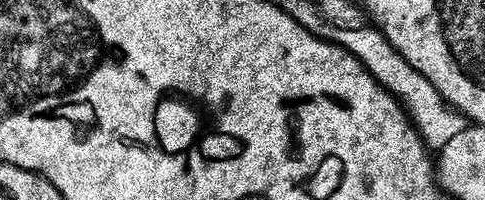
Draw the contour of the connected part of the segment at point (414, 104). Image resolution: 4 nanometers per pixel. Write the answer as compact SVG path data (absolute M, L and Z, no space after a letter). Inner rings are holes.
M317 21L314 26L314 32L320 38L325 38L327 42L335 42L346 52L350 52L355 58L361 62L370 76L378 84L382 84L382 88L386 88L393 94L404 107L404 112L408 116L408 121L415 126L416 131L420 134L424 145L438 152L450 139L458 136L458 132L462 132L466 125L466 119L459 110L455 110L451 104L432 84L430 80L426 80L426 76L422 76L422 72L418 72L418 68L414 68L407 60L391 44L386 40L386 36L380 33L379 29L373 28L371 25L364 25L355 29L341 29L331 27L330 24Z

